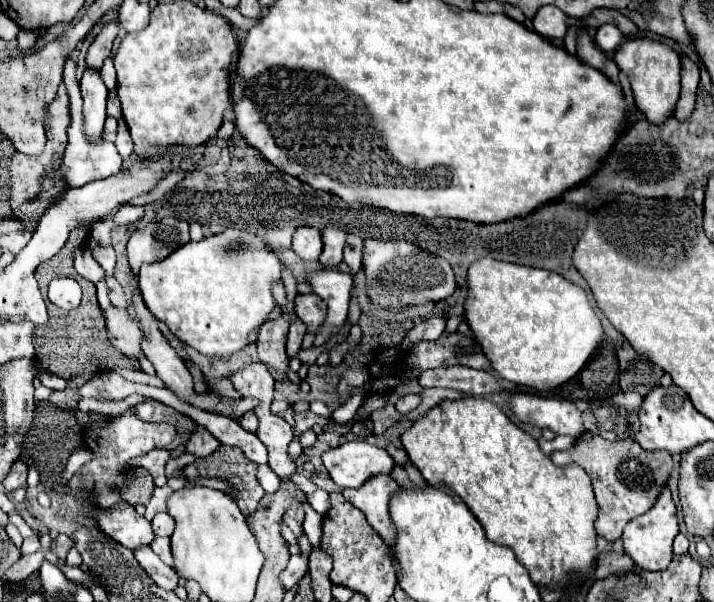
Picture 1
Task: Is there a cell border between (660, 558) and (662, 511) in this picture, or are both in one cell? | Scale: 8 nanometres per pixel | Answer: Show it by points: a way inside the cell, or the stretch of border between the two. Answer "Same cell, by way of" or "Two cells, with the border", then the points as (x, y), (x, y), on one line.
Same cell, by way of (656, 535)

